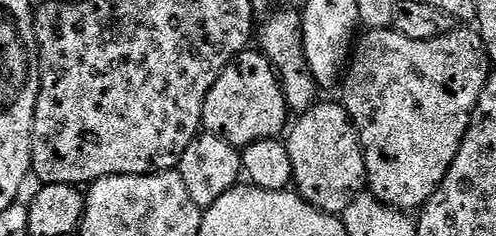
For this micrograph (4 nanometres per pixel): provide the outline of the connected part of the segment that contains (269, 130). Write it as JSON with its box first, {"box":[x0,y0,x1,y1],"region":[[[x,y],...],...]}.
{"box":[203,49,289,149],"region":[[[248,49],[223,70],[213,89],[209,89],[205,97],[203,127],[210,134],[219,135],[234,147],[242,149],[253,141],[282,136],[288,126],[287,115],[289,116],[289,108],[279,80],[279,72],[264,57],[262,51]]]}

